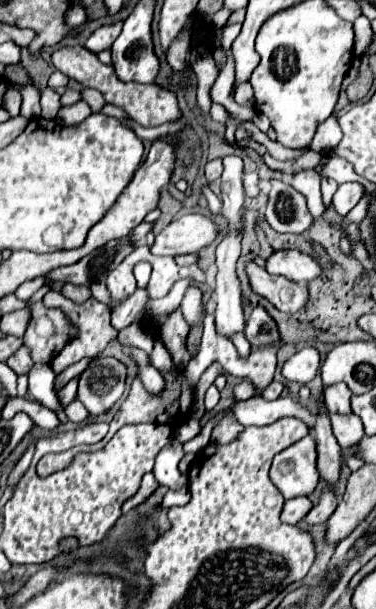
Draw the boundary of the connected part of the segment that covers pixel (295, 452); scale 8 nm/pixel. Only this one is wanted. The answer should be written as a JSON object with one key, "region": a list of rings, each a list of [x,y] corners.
{"region":[[[311,434],[291,444],[273,458],[269,476],[285,500],[297,496],[309,496],[317,488],[319,476],[315,462],[317,452]]]}

